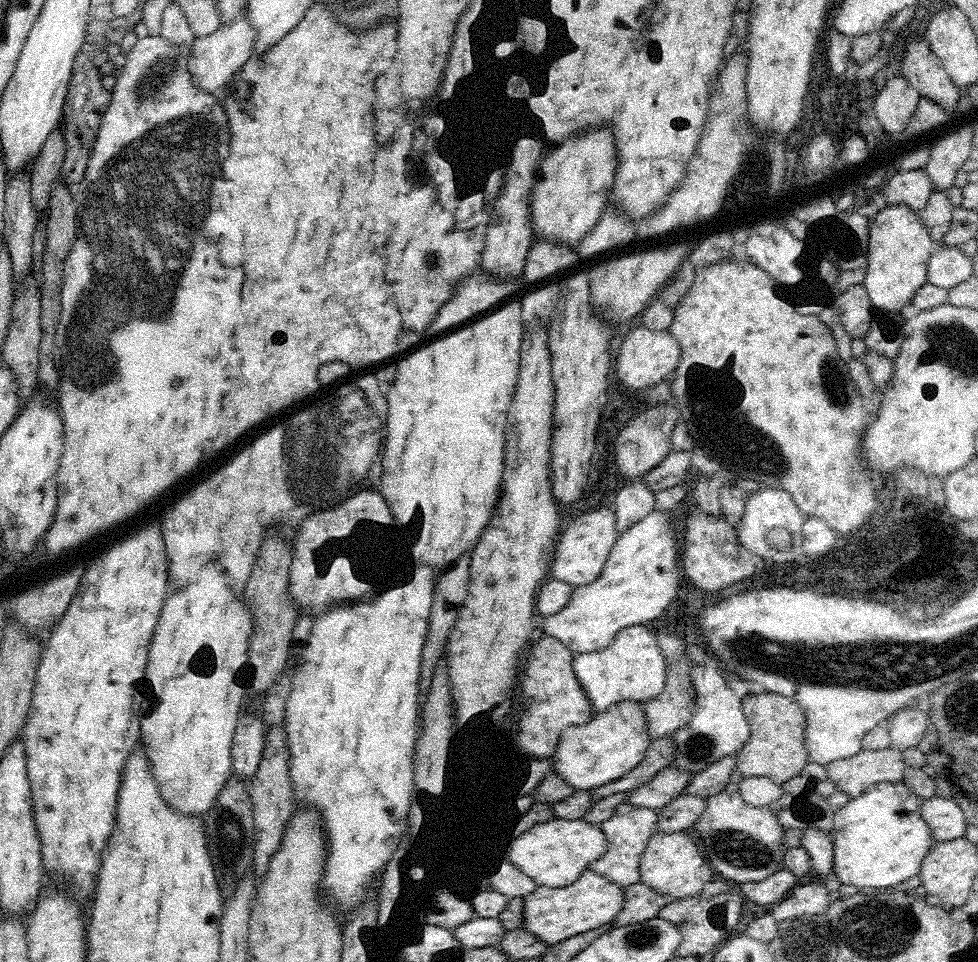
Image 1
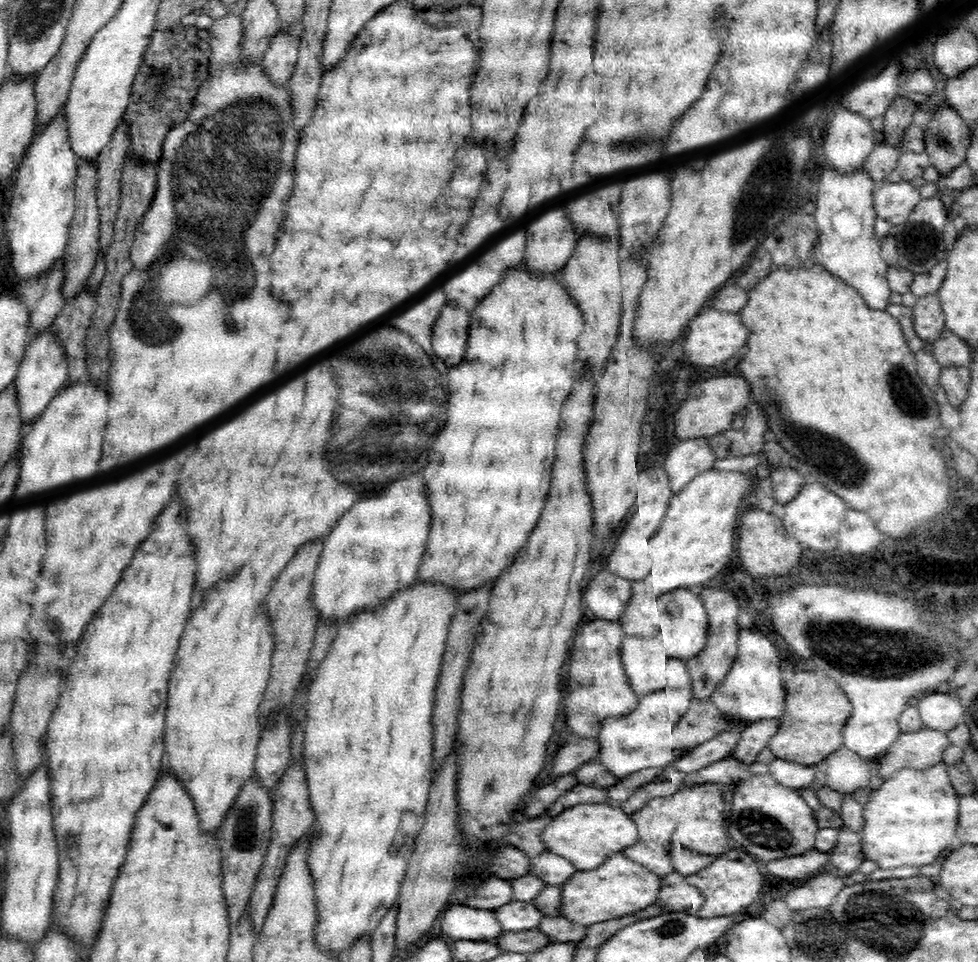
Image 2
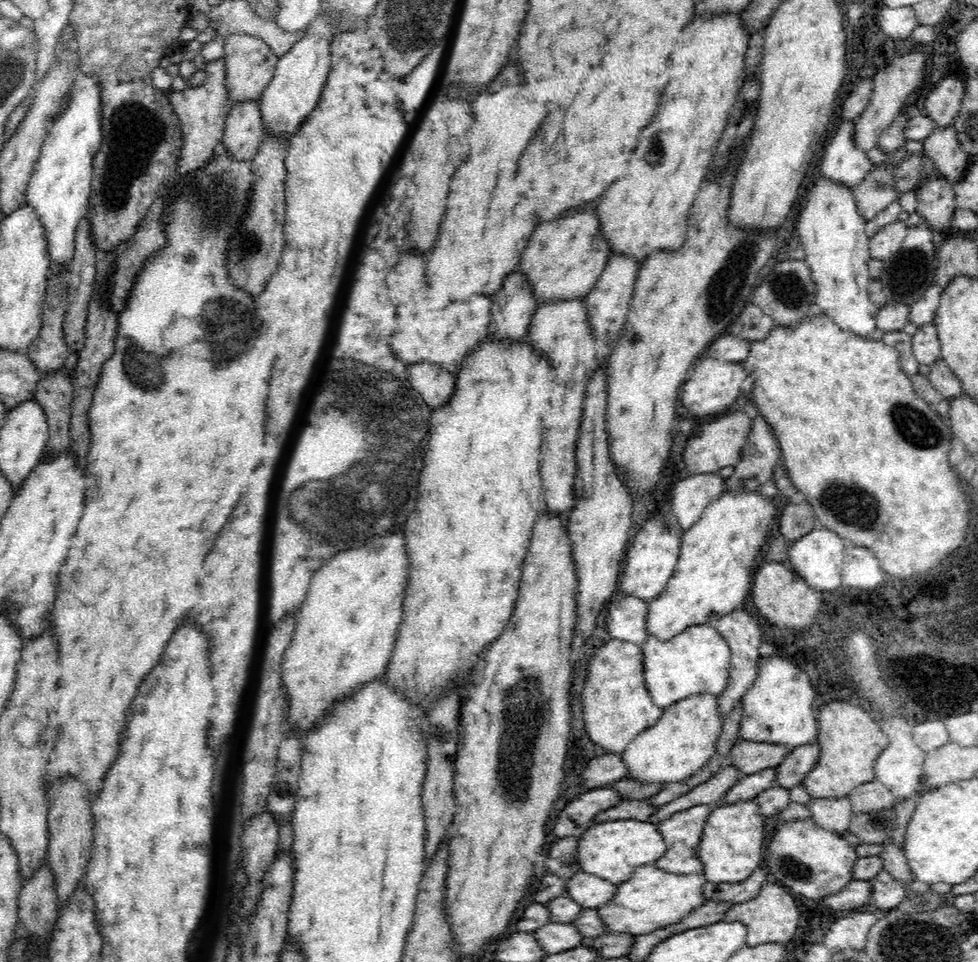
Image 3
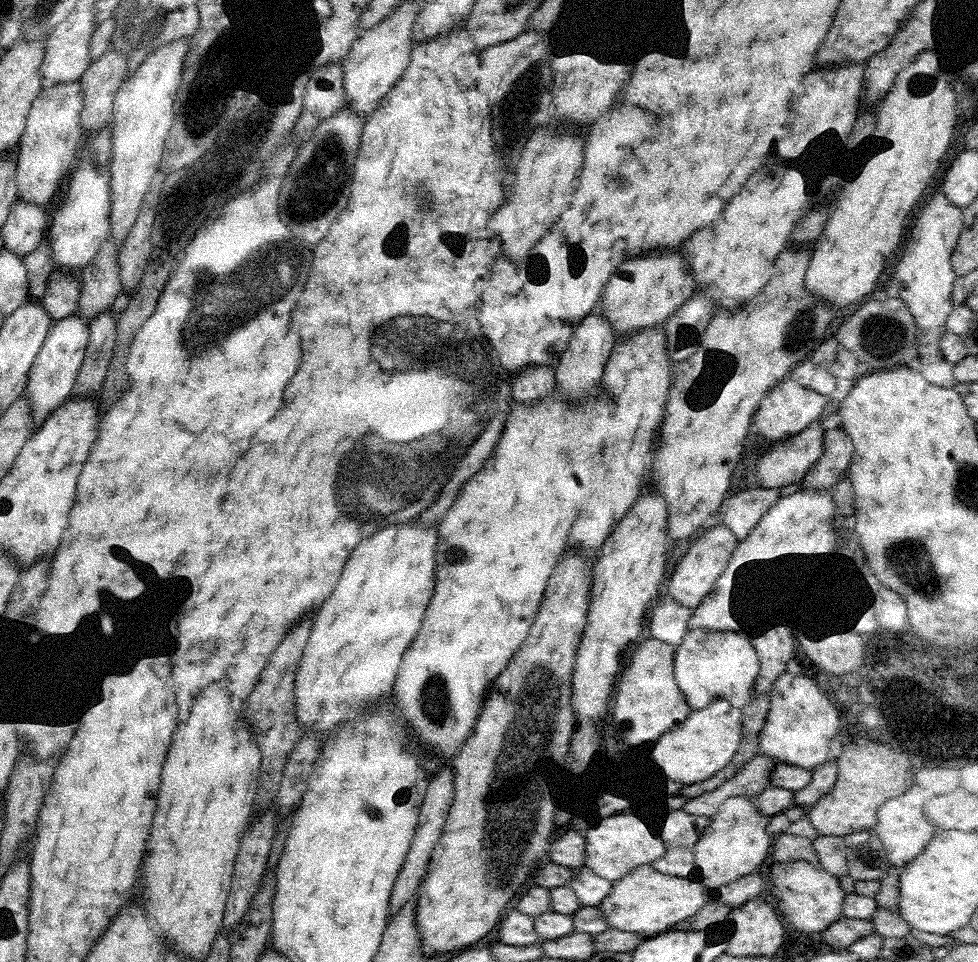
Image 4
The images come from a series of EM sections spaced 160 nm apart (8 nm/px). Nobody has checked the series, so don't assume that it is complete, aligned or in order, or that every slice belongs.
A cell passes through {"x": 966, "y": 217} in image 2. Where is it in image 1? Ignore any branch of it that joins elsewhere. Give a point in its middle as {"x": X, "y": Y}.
{"x": 910, "y": 187}

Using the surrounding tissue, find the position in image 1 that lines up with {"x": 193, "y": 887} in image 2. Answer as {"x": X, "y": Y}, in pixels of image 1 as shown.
{"x": 179, "y": 930}

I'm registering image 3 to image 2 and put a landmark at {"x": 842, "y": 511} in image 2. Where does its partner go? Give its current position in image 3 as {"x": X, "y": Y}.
{"x": 842, "y": 538}

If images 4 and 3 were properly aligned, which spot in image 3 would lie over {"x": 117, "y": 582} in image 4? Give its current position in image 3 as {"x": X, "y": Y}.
{"x": 115, "y": 685}

